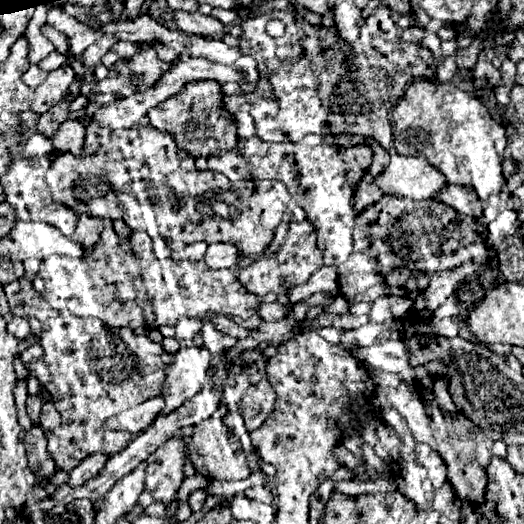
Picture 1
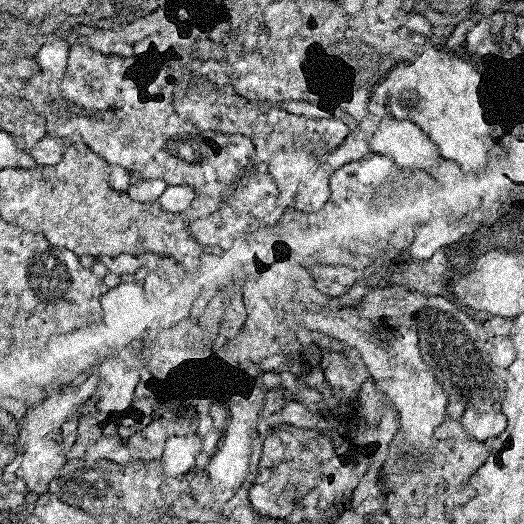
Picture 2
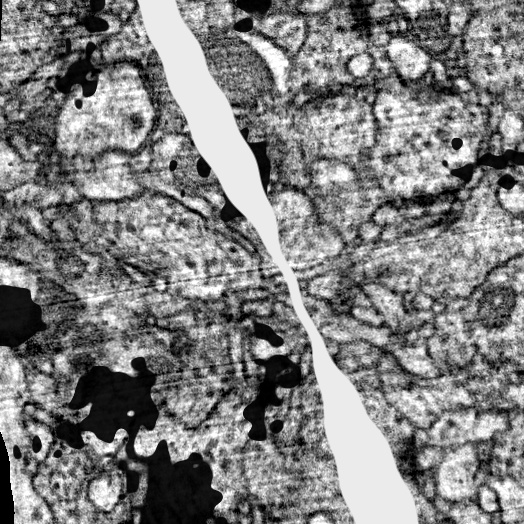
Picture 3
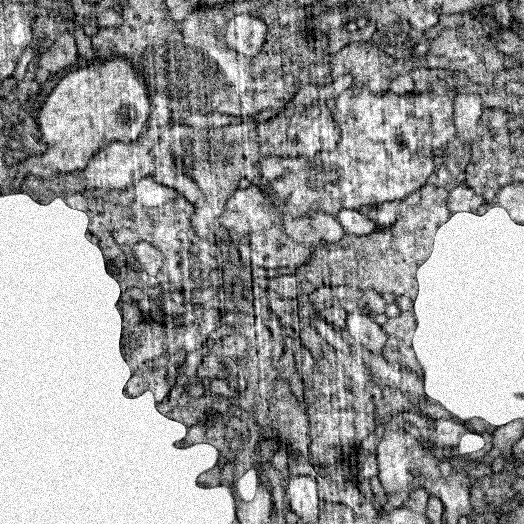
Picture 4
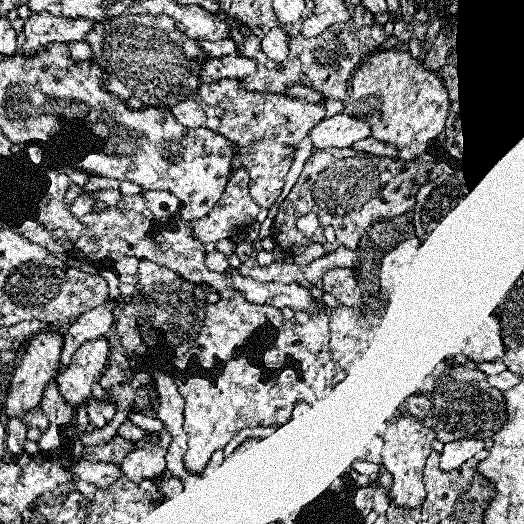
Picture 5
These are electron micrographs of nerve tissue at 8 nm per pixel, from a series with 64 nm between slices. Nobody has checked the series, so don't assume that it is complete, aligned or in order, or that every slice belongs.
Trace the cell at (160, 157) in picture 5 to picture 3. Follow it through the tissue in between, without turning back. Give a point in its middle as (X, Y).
(427, 139)

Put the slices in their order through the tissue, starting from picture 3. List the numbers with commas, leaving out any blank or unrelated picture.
3, 4, 2, 1, 5

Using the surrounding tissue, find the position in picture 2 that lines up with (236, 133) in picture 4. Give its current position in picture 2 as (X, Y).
(277, 119)

